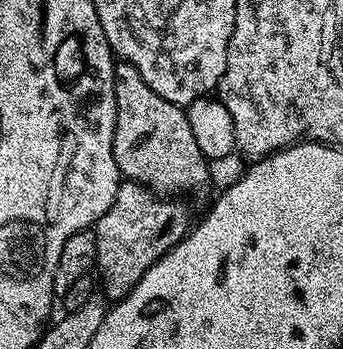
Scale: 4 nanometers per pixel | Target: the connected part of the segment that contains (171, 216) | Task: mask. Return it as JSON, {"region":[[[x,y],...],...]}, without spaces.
{"region":[[[124,179],[120,183],[117,198],[113,198],[113,206],[109,206],[109,210],[105,210],[105,214],[101,214],[101,218],[93,225],[97,242],[95,263],[98,275],[103,275],[102,295],[108,301],[124,300],[133,290],[133,286],[137,286],[137,282],[141,282],[145,270],[149,270],[149,266],[156,264],[174,244],[183,241],[183,237],[192,227],[193,219],[191,220],[186,206],[181,201],[182,199],[179,198],[164,198],[162,195],[152,192],[150,188],[146,188],[144,184],[138,184],[136,180]]]}

